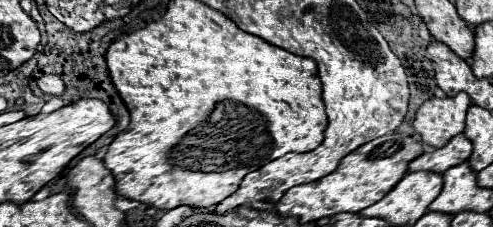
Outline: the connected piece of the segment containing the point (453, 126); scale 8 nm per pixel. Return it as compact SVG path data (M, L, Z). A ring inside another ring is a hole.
M459 93L455 97L443 97L443 99L433 97L419 107L413 127L421 135L423 143L435 149L445 147L449 139L463 133L469 105L471 99L465 93Z

